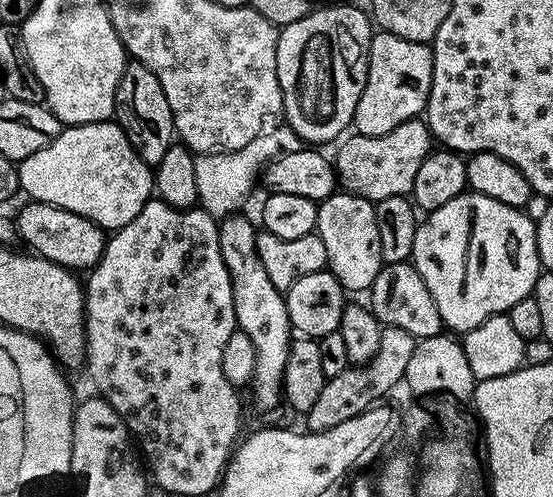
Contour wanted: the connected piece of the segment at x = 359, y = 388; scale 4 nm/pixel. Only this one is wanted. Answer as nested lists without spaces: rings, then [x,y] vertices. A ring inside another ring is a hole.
[[[388,327],[382,328],[379,339],[379,351],[365,365],[350,367],[343,371],[343,375],[335,375],[326,380],[323,391],[315,407],[307,415],[308,432],[318,433],[327,431],[331,427],[339,427],[339,423],[347,423],[347,419],[355,419],[363,411],[378,404],[393,388],[404,382],[407,363],[411,363],[411,355],[415,351],[417,341],[407,331],[399,331]]]

